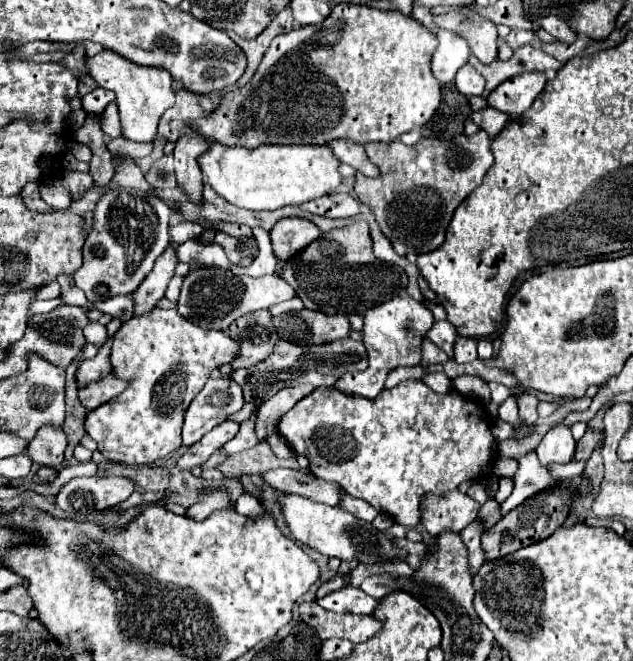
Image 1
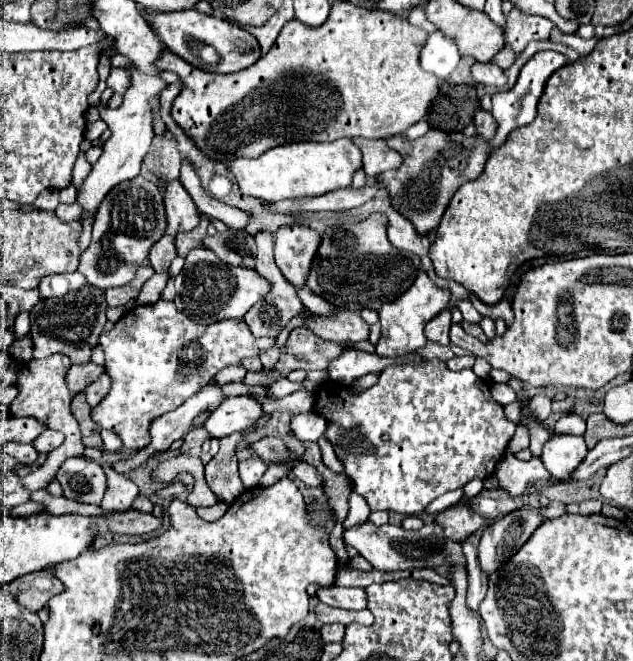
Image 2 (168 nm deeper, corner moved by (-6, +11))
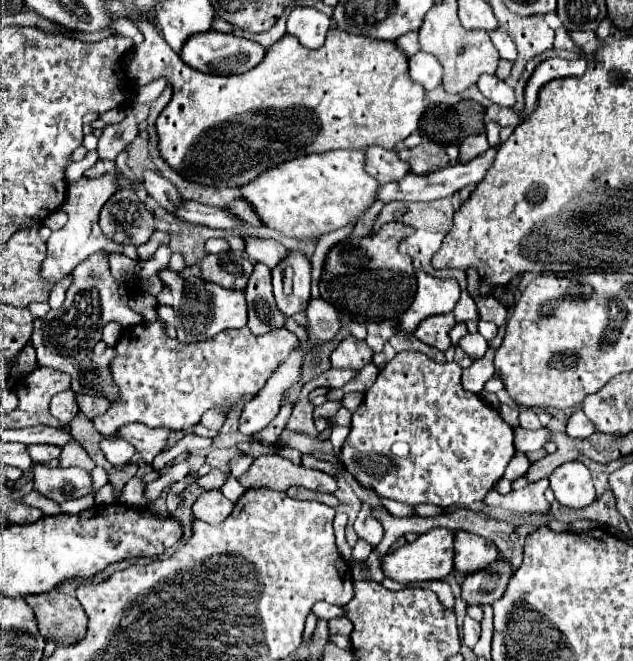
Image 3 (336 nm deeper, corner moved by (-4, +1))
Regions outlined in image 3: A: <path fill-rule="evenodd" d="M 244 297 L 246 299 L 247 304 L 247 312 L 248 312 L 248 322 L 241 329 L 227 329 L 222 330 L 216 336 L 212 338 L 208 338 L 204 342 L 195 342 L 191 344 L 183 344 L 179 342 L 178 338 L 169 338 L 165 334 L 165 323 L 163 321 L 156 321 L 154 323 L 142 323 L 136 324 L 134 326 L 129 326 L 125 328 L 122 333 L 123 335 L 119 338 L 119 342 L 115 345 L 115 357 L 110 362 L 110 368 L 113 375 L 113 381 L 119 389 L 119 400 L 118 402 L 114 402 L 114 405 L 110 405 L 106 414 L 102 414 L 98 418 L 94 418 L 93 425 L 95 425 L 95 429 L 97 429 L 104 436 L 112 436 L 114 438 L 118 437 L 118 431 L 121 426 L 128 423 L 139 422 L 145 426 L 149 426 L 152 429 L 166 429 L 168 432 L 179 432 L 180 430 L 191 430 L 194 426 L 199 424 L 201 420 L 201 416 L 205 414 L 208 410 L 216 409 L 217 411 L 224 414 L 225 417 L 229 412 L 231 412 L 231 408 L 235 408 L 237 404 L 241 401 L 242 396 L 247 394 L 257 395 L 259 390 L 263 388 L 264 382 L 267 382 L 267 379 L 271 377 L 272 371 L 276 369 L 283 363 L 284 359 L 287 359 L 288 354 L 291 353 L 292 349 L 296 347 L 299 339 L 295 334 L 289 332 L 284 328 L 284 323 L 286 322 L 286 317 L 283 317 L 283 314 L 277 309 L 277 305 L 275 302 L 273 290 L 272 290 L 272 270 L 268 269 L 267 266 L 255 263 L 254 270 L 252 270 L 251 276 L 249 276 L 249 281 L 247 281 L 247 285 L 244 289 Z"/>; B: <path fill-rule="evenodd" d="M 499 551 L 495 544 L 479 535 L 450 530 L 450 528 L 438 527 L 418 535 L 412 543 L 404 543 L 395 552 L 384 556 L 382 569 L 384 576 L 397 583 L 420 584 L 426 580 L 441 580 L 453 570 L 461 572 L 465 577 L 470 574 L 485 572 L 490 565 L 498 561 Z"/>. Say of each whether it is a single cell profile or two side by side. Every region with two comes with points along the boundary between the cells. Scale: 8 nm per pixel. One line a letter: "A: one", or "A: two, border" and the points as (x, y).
A: two, border (246, 324), (255, 334), (263, 333), (276, 327), (283, 327)
B: two, border (457, 532), (454, 542), (454, 568)

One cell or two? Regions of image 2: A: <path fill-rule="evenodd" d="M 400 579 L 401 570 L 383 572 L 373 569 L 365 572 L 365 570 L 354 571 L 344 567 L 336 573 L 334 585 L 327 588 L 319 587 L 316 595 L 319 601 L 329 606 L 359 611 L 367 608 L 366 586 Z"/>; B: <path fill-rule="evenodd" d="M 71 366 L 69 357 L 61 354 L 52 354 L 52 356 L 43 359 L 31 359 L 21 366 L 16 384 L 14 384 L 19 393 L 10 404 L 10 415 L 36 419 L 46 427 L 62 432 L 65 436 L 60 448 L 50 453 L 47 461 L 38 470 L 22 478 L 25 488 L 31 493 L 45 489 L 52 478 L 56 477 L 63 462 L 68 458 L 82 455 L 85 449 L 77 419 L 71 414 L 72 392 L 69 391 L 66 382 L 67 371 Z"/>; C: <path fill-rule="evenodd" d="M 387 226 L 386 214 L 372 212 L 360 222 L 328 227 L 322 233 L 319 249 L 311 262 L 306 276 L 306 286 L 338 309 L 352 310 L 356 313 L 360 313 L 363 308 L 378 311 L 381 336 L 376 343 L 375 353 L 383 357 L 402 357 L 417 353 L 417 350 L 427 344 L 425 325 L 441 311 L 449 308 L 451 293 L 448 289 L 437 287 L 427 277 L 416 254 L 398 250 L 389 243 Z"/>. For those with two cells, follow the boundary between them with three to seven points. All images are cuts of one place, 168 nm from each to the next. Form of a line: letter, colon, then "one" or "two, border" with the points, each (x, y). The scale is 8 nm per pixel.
A: two, border (334, 585), (350, 586), (365, 587)
B: one
C: two, border (421, 271), (415, 276), (405, 291), (383, 303), (379, 310)

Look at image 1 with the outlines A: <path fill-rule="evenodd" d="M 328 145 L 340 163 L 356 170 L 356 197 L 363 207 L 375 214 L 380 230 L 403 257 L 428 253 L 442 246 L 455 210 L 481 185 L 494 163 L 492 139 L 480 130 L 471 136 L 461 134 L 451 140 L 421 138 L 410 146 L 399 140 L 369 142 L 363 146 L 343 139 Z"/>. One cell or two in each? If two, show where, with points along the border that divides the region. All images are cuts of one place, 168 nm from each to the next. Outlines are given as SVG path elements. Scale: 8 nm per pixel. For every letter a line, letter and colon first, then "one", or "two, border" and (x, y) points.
A: two, border (364, 146), (368, 158), (378, 169), (379, 174), (369, 177), (361, 172), (356, 172)

